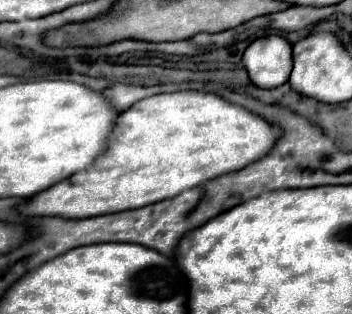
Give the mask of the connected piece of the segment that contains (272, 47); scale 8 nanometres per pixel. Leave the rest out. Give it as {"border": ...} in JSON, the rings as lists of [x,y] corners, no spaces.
{"border":[[[263,35],[249,43],[243,53],[249,79],[261,89],[273,89],[289,79],[293,67],[293,47],[281,35]]]}

